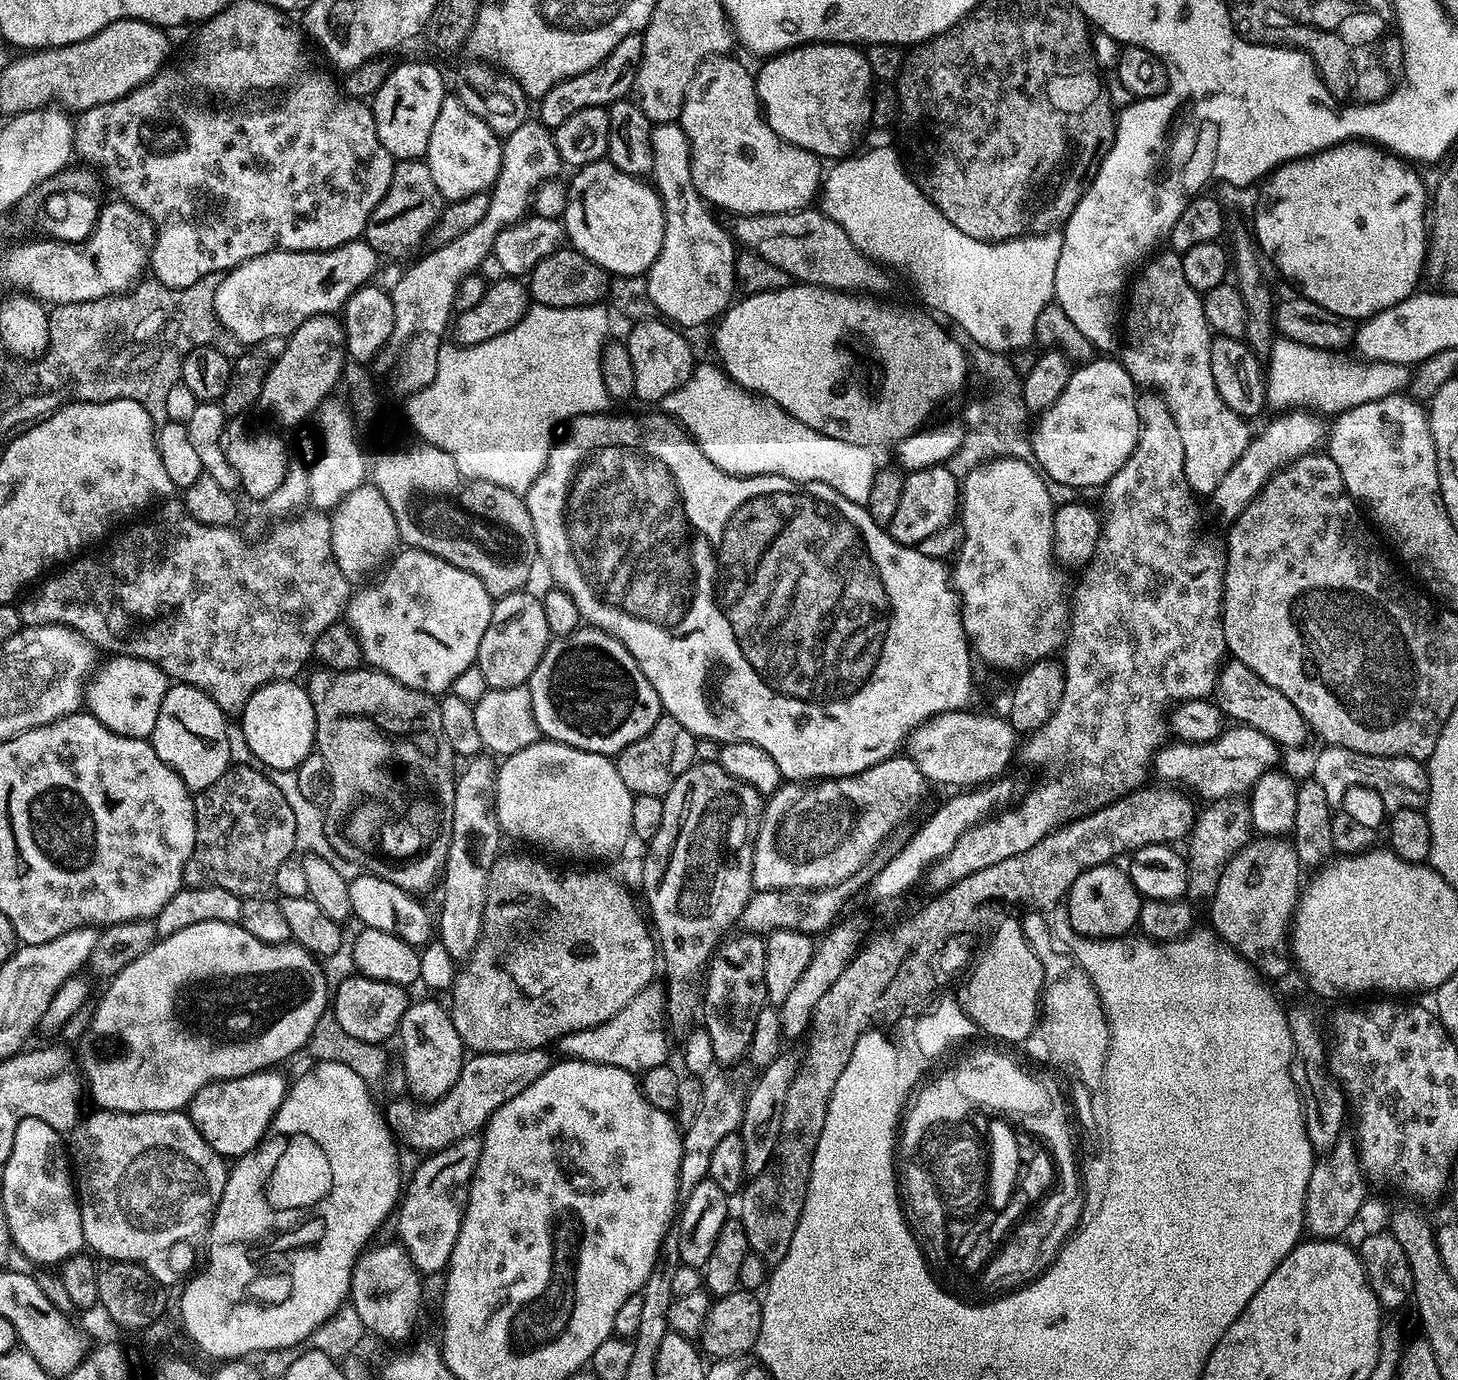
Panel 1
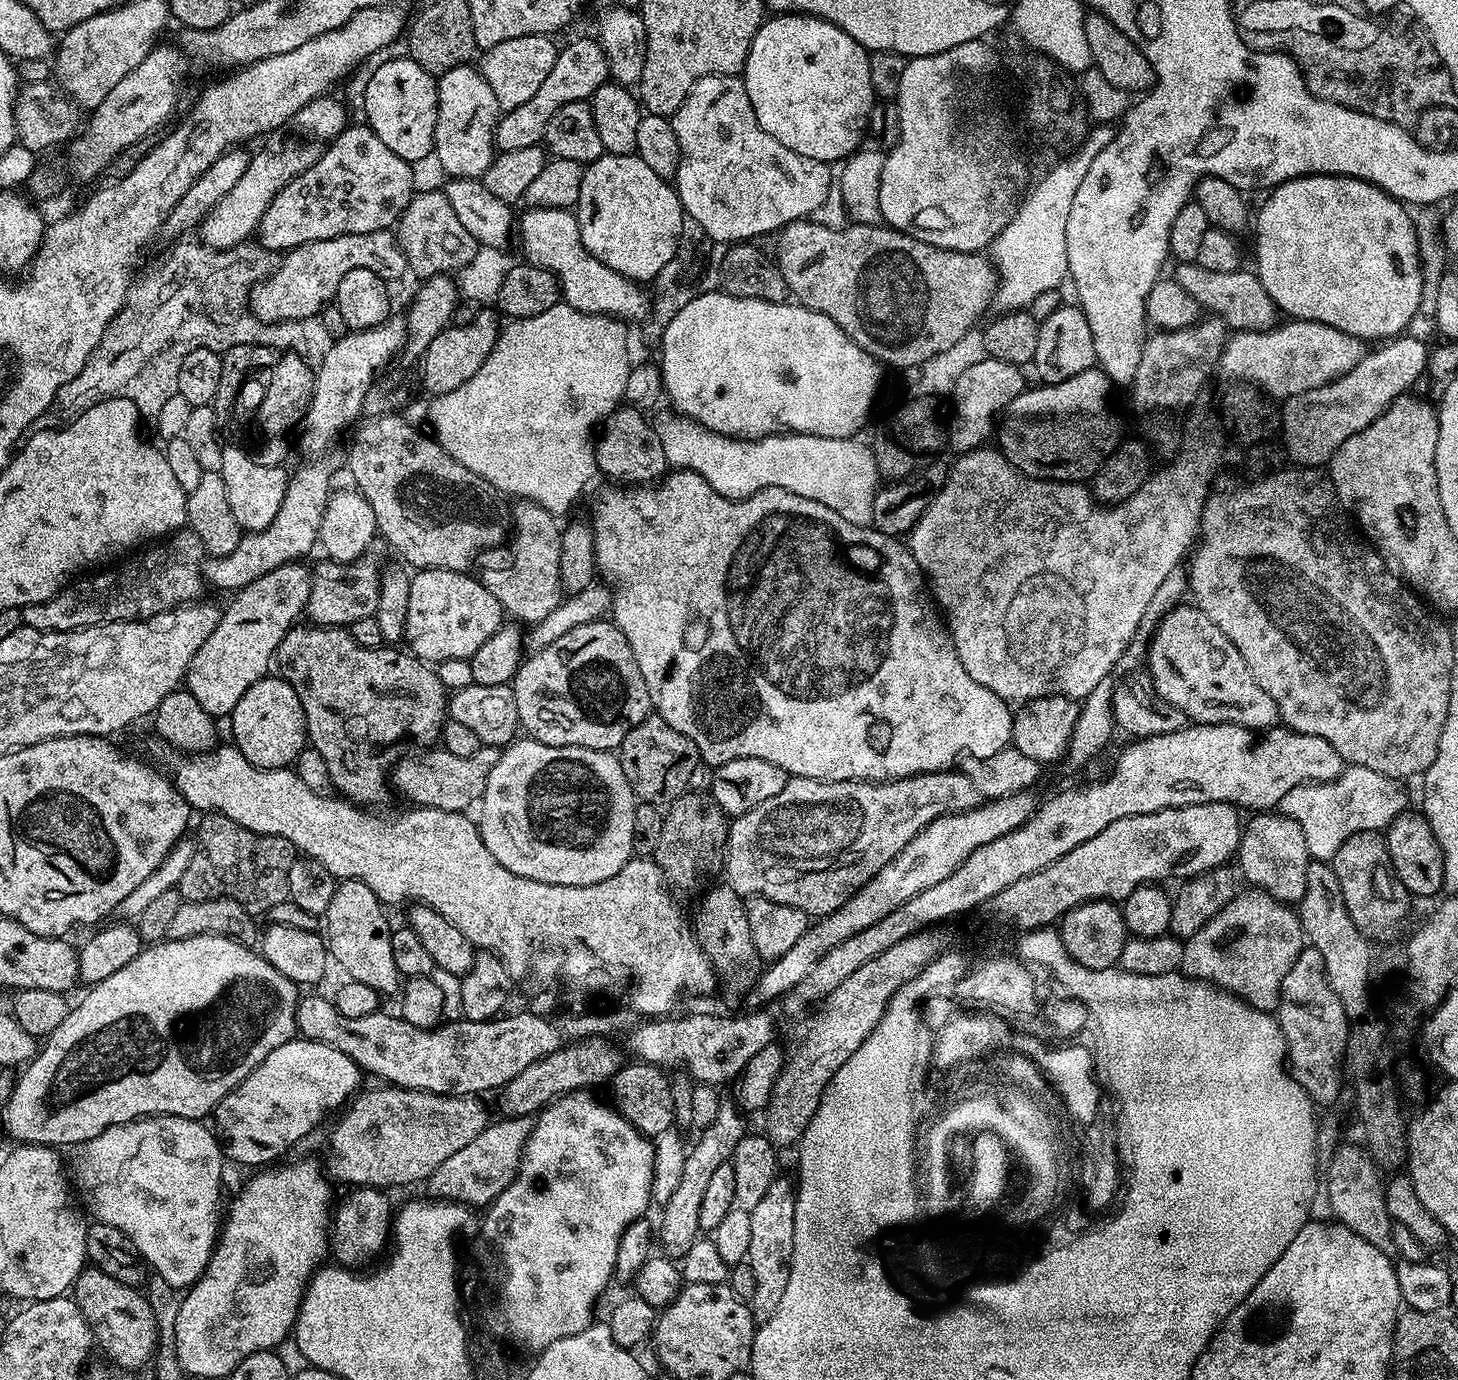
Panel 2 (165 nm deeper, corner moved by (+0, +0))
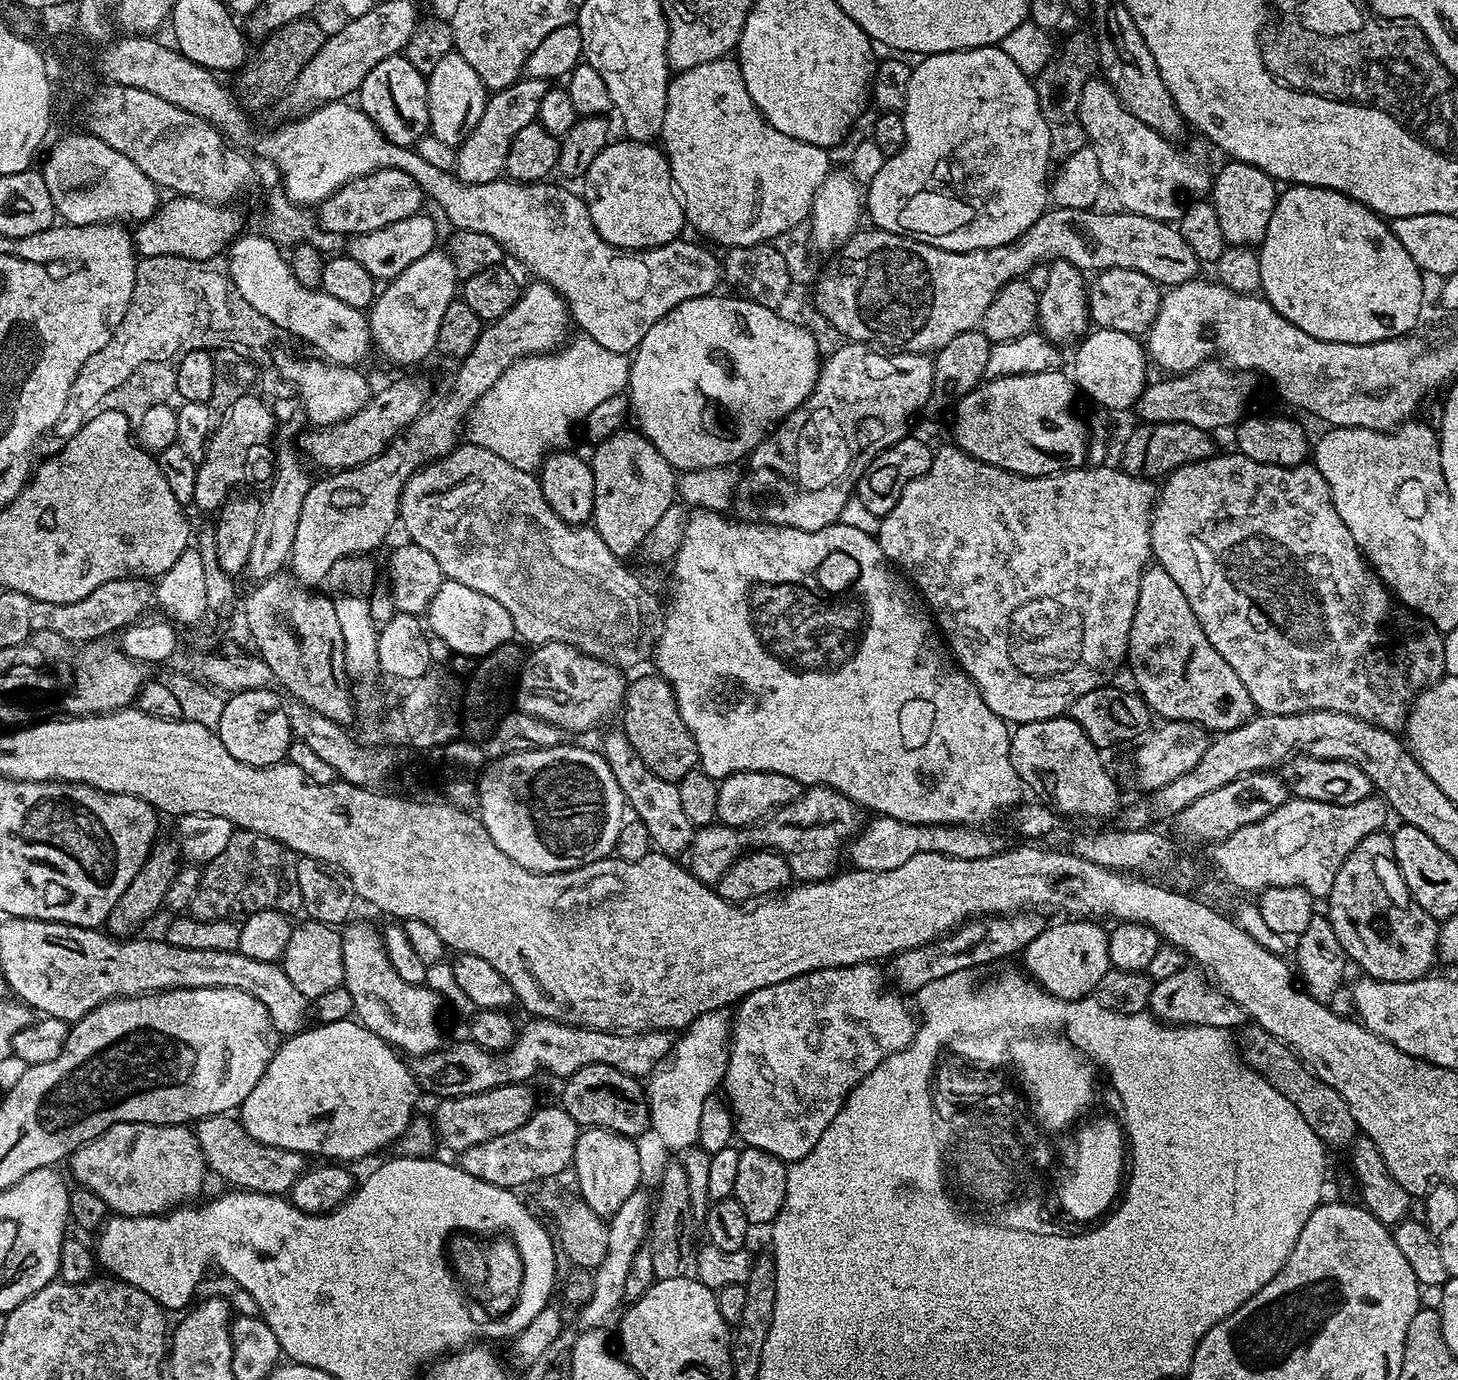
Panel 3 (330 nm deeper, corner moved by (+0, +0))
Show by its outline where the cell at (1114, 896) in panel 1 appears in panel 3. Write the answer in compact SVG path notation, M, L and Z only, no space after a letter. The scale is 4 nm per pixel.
M1068 918L1065 924L1049 923L1026 946L1022 953L1024 964L1033 981L1043 991L1059 1000L1082 1000L1091 997L1100 987L1110 967L1108 962L1108 932L1092 924L1088 918Z

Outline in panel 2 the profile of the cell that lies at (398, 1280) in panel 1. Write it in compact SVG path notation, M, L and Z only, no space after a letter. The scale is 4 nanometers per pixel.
M356 1186L351 1189L352 1192L340 1205L337 1203L334 1208L334 1219L330 1224L330 1252L334 1257L337 1256L339 1263L349 1270L359 1269L359 1264L364 1264L367 1260L372 1260L384 1247L387 1249L392 1235L392 1226L394 1223L394 1204L388 1201L389 1193L378 1188L369 1188L367 1186Z

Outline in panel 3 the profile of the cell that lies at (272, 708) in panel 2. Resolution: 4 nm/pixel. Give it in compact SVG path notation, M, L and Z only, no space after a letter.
M259 688L233 692L225 699L221 721L214 731L222 746L226 746L226 750L230 750L230 754L234 754L238 762L246 762L246 766L255 768L268 768L272 764L281 763L287 757L294 737L290 718L284 709L285 701L280 700L279 695L281 693L272 688Z

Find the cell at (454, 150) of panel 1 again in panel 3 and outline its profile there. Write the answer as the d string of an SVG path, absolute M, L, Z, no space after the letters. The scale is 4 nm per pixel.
M453 50L441 58L438 66L427 73L428 81L428 126L430 135L453 146L463 144L464 139L478 126L478 118L482 118L482 110L486 110L486 102L490 95L484 87L482 78L474 71L474 66Z

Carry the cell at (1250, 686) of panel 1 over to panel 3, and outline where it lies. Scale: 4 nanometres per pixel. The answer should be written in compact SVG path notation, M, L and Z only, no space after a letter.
M1162 567L1145 568L1140 579L1138 606L1134 606L1134 622L1130 622L1126 664L1132 667L1139 695L1144 697L1153 713L1164 720L1194 722L1207 728L1209 733L1219 734L1242 726L1257 711L1256 703L1250 698L1250 690L1242 686L1242 678L1234 674L1230 662L1226 662L1226 658L1210 646L1210 638L1206 638L1202 626L1198 626L1198 618L1194 618L1194 610L1190 610L1186 594L1182 594L1178 582L1174 582L1174 578L1170 578Z

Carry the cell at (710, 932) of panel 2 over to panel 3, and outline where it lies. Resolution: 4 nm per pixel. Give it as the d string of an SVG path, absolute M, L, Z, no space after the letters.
M623 730L605 734L602 755L622 790L625 805L631 811L633 808L636 811L633 812L635 819L646 826L653 849L673 858L679 857L679 852L687 853L692 846L694 825L682 810L677 785L666 778L658 778L658 774L654 774L654 770L650 770L650 766L646 766L646 762L638 758L638 750L630 746L630 738L626 738Z

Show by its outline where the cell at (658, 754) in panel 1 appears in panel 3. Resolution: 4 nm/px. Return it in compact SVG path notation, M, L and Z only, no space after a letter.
M651 675L640 676L625 687L622 730L626 738L630 738L630 746L638 750L638 758L642 758L658 778L677 782L699 765L700 755L686 722L682 722L682 714L678 714L674 690L663 676Z

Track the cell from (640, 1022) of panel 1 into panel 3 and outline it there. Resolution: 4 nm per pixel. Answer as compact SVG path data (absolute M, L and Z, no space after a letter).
M527 1083L503 1084L485 1092L441 1099L434 1115L435 1139L439 1143L441 1140L453 1154L459 1154L470 1146L478 1146L478 1142L490 1142L490 1138L518 1130L518 1126L525 1124L538 1107L536 1096L528 1087Z

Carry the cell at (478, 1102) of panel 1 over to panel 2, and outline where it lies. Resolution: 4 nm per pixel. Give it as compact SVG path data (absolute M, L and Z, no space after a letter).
M379 1087L373 1092L361 1091L347 1105L343 1113L345 1116L332 1128L332 1137L328 1140L326 1172L333 1181L341 1180L347 1186L367 1186L381 1190L416 1184L419 1180L420 1183L427 1181L434 1170L446 1162L446 1158L462 1150L462 1146L474 1142L474 1138L478 1138L478 1134L482 1134L482 1130L490 1123L488 1108L480 1096L439 1096L413 1088Z

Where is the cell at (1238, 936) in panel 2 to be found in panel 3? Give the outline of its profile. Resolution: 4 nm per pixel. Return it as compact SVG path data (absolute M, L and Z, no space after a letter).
M1196 966L1182 967L1176 974L1171 974L1170 978L1155 981L1152 993L1148 995L1148 1008L1157 1020L1170 1024L1197 1024L1236 1030L1246 1020L1244 1010L1226 993L1221 992L1219 987L1213 986L1209 977Z

